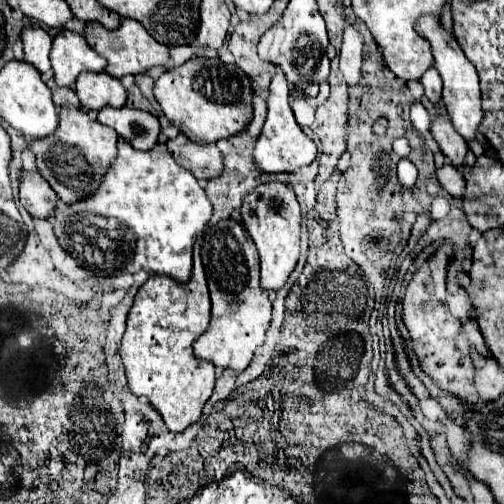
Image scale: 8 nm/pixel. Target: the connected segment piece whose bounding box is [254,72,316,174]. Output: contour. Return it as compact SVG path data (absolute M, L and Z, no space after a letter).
M282 72L272 78L270 96L268 96L268 116L262 128L262 134L254 148L254 164L264 174L278 174L278 172L294 172L302 166L308 166L316 156L314 142L302 132L298 126L290 102L288 102L288 84Z

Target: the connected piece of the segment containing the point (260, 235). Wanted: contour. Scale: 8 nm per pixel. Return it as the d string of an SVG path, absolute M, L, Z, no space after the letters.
M266 182L260 184L252 194L248 194L240 208L242 224L248 234L254 238L254 244L260 252L262 268L262 290L278 292L288 280L290 272L298 264L300 256L300 204L290 184L284 182Z

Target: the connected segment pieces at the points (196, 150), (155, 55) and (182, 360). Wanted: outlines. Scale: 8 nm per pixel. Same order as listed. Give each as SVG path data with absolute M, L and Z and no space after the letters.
M178 134L176 140L168 140L168 150L172 158L186 166L198 180L212 180L218 178L224 170L224 156L216 144L200 144L190 142L184 134Z
M124 18L122 20L122 26L118 30L106 30L102 24L96 24L96 22L88 22L86 24L86 32L84 32L86 40L90 42L90 46L108 60L108 66L106 66L106 72L116 76L116 78L122 78L124 74L142 74L142 72L148 72L152 66L168 66L168 60L170 60L170 52L164 44L156 42L148 32L146 28L140 24L140 22L134 22L134 20L128 20Z
M198 258L186 286L178 286L172 278L158 278L158 274L152 274L146 284L140 286L128 314L128 326L120 346L128 386L132 394L148 398L172 432L184 432L188 426L198 422L202 408L214 390L214 366L194 358L192 354L192 344L206 332L208 322L210 296L204 268Z

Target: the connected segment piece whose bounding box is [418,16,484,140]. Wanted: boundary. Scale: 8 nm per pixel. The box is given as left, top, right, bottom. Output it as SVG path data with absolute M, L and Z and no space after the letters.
M420 18L420 26L418 32L430 40L432 44L432 54L434 54L434 68L440 72L442 80L444 80L444 96L442 102L446 106L446 112L454 124L454 128L458 130L458 134L462 134L466 140L476 140L478 128L484 120L484 112L482 112L482 96L480 96L480 82L478 82L478 74L474 64L462 54L458 42L442 28L442 24L436 18Z

